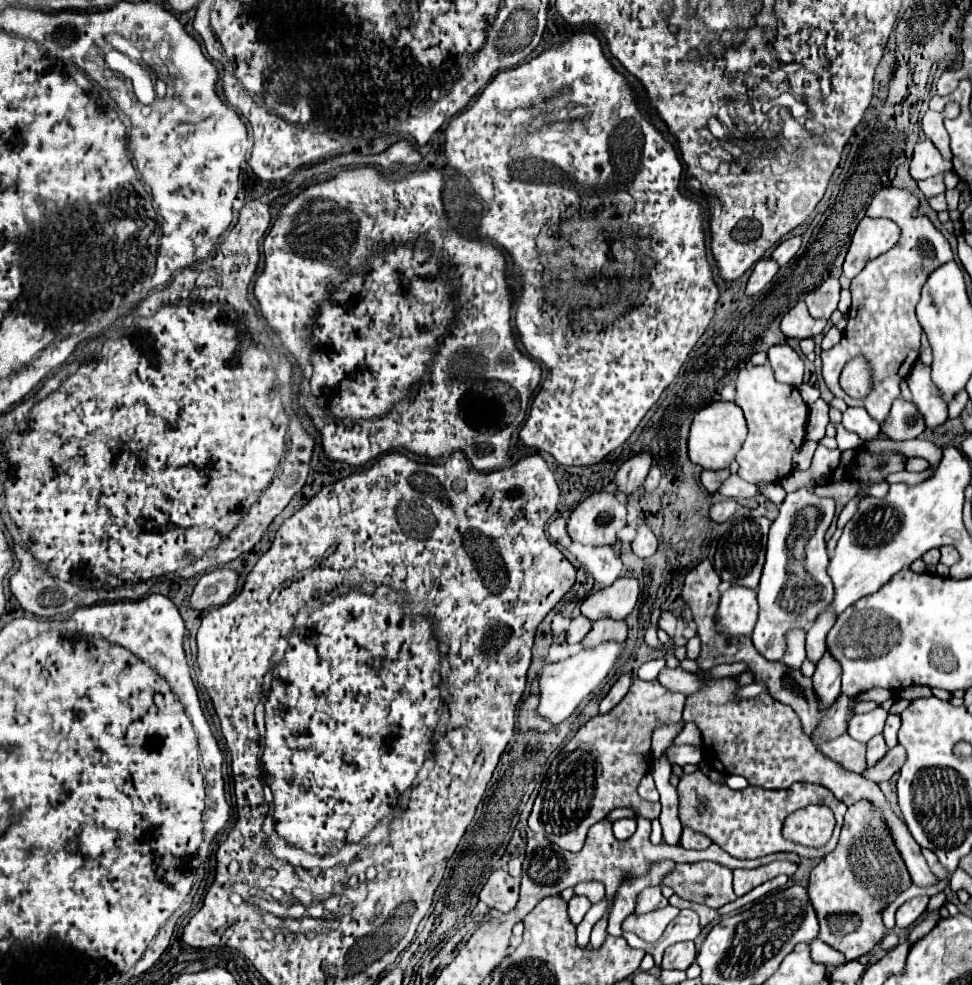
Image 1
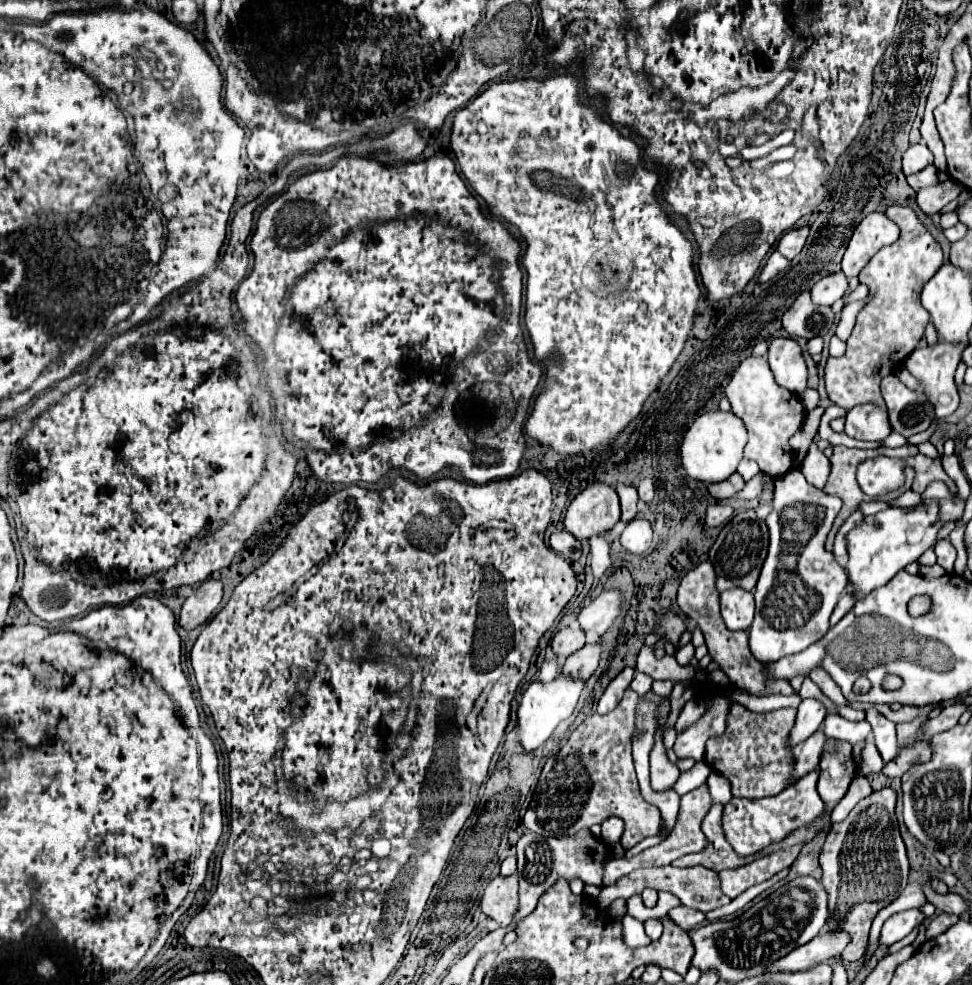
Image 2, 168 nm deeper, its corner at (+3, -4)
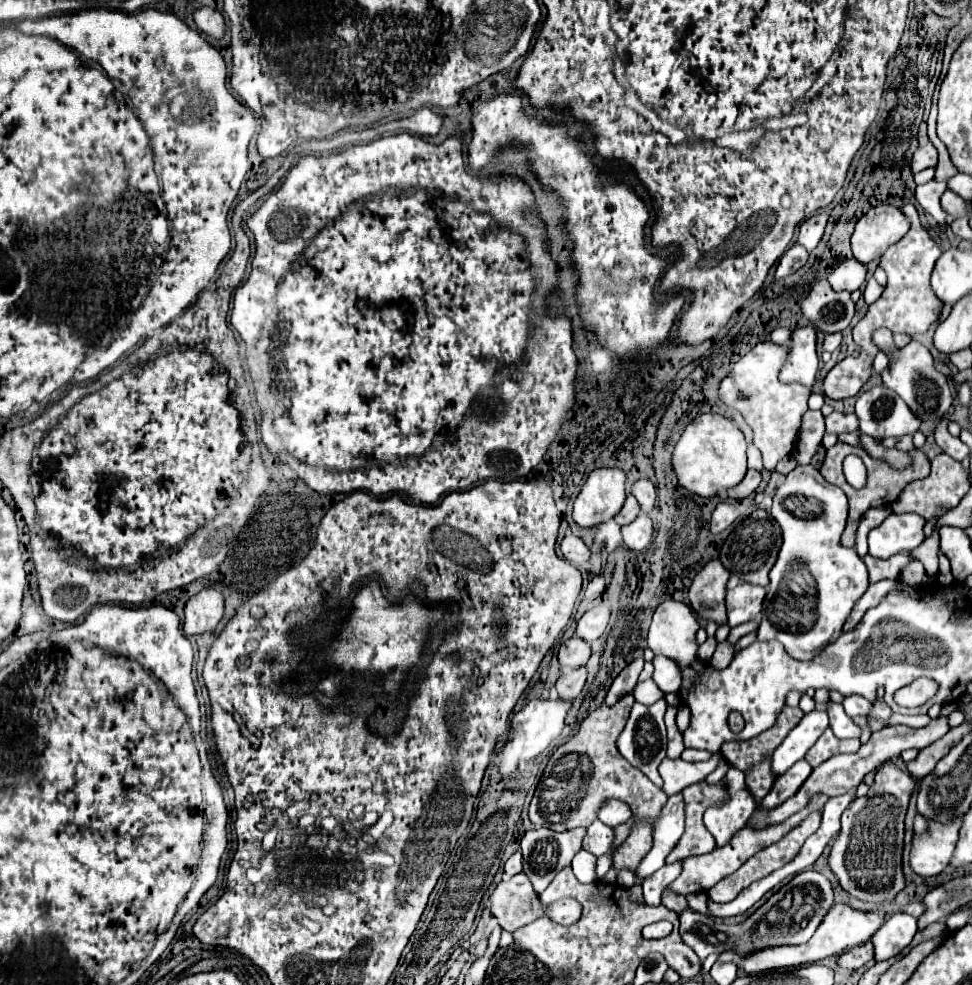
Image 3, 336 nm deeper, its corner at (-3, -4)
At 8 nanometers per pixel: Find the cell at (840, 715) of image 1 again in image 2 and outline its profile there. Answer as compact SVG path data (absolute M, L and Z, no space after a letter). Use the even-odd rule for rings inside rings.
M819 729L809 739L805 739L805 743L793 747L793 779L801 779L803 775L819 767L823 743L825 743L825 733Z

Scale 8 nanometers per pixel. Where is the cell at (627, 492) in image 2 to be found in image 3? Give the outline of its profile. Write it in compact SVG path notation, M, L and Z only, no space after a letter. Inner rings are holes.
M627 493L625 505L623 505L623 509L621 509L621 511L615 515L615 521L617 521L619 525L627 525L627 523L635 521L639 513L641 513L641 507L639 507L637 499L635 499L631 493Z

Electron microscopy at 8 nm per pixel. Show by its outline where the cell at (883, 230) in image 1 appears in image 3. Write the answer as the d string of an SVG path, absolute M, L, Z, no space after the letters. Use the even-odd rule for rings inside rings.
M893 205L873 207L857 221L851 235L853 257L859 263L869 265L871 261L877 261L887 251L887 247L903 239L907 231L909 221L901 209Z

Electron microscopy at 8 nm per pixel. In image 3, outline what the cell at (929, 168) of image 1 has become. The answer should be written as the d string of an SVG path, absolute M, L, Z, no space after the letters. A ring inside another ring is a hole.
M931 143L919 147L913 153L913 159L911 159L911 171L913 173L919 173L919 171L933 167L933 165L937 165L937 149Z

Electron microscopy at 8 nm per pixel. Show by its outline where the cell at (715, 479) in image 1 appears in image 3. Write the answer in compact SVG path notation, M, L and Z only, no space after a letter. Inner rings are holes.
M749 469L747 475L745 475L745 479L739 485L727 489L727 495L731 499L745 499L745 497L749 497L759 487L759 483L761 483L761 473Z

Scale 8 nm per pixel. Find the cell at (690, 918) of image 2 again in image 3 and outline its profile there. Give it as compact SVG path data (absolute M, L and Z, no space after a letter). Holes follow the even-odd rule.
M665 891L665 893L663 893L663 905L665 905L667 909L675 911L675 913L683 913L683 909L691 909L691 907L689 907L689 903L687 903L687 899L685 899L683 895L669 893L669 891Z

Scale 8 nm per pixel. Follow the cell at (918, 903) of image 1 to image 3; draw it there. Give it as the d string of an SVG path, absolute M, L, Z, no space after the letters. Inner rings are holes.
M893 913L891 919L883 923L883 927L871 937L875 945L875 961L883 961L899 955L903 947L907 947L917 933L917 919L909 913Z

